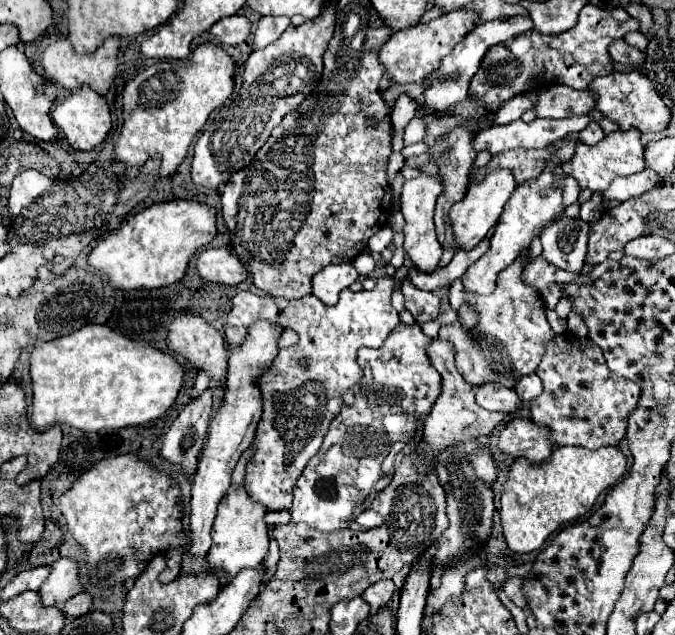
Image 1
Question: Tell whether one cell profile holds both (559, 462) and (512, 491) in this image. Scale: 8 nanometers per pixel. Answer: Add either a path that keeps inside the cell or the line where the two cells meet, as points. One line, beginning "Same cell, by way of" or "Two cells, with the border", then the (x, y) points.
Same cell, by way of (551, 482), (545, 488), (521, 492), (513, 490)

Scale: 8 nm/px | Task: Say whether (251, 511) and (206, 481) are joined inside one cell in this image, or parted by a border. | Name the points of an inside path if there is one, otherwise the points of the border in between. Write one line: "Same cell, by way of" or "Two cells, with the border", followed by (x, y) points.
Two cells, with the border (206, 559), (212, 546), (212, 529), (219, 502), (221, 498), (224, 498), (224, 495), (231, 486)

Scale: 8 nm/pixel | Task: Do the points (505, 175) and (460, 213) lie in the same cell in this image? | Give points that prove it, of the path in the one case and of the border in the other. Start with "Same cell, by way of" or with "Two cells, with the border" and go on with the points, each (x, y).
Same cell, by way of (488, 204), (465, 207)

